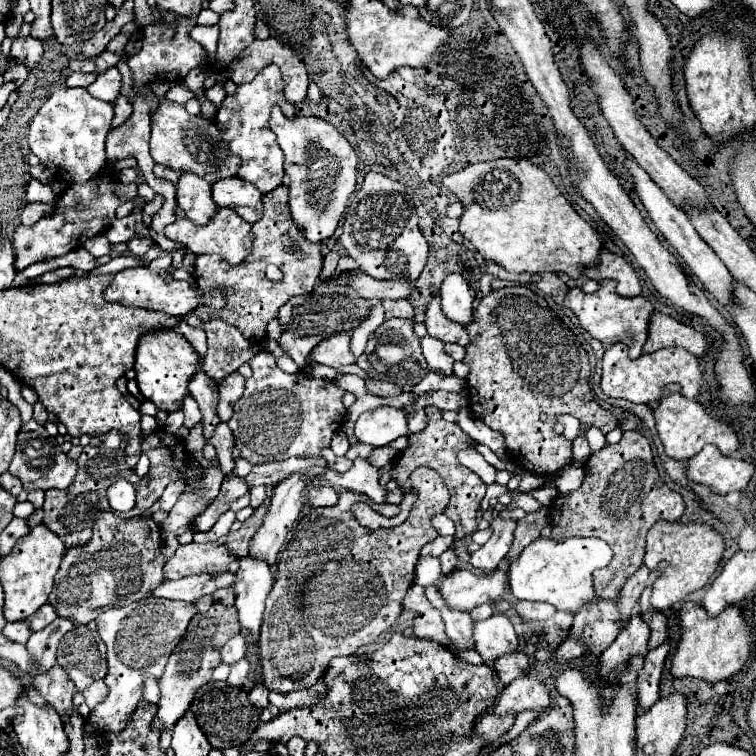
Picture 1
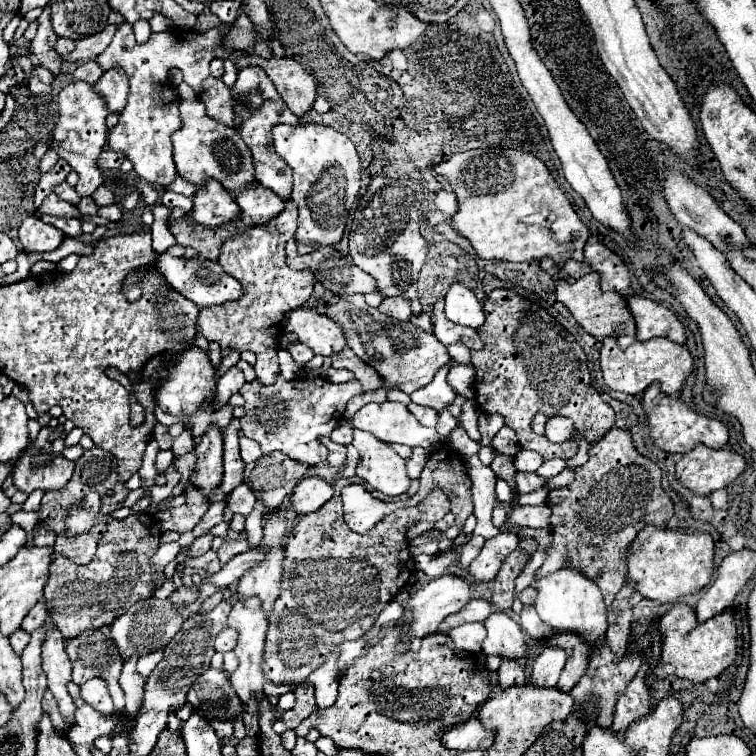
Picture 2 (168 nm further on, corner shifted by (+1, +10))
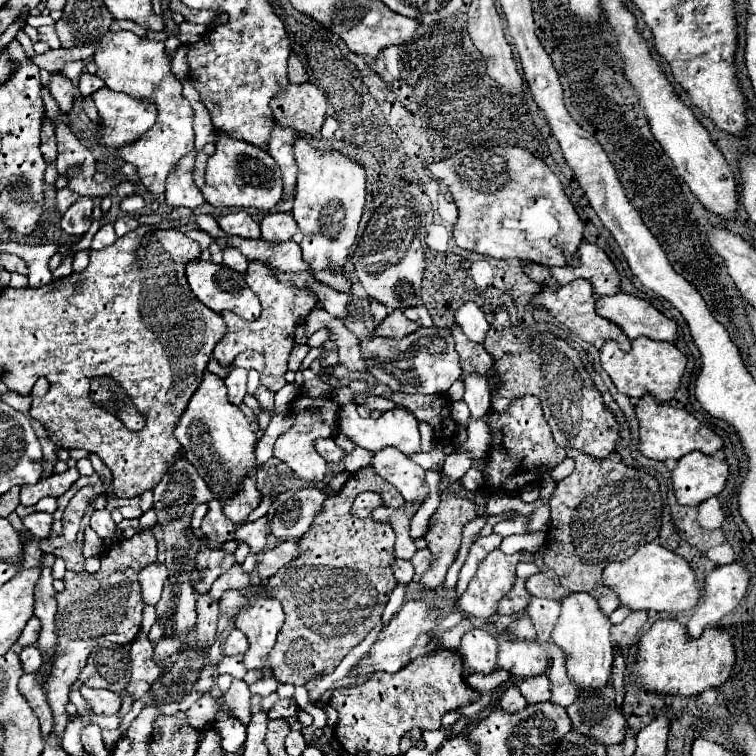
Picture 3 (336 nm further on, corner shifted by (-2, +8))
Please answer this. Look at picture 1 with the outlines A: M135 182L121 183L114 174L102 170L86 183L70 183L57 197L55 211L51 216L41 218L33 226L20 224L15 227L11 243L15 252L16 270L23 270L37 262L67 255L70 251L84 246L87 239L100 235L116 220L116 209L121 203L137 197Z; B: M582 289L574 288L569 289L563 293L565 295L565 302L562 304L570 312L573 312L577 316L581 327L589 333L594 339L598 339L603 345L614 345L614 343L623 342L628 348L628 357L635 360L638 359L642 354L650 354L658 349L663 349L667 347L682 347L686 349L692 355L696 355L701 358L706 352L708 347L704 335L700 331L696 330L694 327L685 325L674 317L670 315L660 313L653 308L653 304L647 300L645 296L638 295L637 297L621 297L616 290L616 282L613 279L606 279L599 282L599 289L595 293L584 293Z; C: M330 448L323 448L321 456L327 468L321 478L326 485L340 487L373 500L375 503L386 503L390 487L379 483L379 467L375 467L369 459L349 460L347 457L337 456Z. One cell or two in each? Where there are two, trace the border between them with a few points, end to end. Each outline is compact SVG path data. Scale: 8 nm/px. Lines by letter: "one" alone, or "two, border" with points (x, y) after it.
A: one
B: two, border (655, 309), (648, 317), (647, 335), (642, 344), (642, 353)
C: two, border (353, 461), (350, 467), (342, 472), (327, 468)

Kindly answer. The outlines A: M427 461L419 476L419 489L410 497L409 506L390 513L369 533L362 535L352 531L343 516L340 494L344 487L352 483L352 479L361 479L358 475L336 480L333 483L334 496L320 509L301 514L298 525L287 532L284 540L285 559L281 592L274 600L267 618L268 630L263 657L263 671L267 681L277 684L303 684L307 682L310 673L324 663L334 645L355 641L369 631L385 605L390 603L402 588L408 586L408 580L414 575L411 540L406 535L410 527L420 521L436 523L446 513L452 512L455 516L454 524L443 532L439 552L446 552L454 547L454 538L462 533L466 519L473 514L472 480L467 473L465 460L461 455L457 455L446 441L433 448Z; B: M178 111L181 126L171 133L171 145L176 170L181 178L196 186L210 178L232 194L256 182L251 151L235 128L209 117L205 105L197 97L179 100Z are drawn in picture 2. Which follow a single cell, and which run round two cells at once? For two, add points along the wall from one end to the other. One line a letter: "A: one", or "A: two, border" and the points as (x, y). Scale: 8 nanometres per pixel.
A: two, border (409, 505), (414, 505), (434, 487), (438, 487), (449, 498), (451, 511)
B: one

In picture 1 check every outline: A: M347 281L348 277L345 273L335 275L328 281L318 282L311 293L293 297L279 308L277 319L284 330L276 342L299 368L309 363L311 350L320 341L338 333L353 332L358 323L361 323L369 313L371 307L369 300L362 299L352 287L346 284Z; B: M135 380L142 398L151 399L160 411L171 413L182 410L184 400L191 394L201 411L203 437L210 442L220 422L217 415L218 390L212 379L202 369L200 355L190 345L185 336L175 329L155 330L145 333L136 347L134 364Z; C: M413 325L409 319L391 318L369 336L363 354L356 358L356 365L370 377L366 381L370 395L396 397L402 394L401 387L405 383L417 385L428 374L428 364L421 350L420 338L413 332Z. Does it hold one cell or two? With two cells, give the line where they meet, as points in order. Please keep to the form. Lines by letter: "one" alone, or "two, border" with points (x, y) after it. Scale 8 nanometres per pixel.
A: one
B: two, border (200, 360), (198, 368), (188, 383), (190, 393)
C: two, border (370, 378), (388, 380), (394, 382), (400, 388)

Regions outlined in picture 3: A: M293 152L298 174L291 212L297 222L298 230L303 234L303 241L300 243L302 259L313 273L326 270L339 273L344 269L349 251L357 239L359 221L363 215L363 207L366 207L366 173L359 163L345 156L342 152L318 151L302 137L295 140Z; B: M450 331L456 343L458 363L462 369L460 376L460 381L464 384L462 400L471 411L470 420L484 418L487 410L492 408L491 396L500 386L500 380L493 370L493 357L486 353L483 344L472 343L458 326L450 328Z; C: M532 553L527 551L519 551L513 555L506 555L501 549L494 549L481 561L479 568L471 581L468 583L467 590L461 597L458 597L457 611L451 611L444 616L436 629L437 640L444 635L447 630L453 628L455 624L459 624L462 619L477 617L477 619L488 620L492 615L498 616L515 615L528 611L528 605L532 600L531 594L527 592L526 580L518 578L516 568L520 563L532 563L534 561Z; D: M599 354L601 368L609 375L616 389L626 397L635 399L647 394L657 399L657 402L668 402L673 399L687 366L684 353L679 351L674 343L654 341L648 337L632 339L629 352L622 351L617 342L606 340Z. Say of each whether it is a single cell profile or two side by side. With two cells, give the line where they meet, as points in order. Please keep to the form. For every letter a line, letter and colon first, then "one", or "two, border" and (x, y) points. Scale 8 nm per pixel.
A: one
B: two, border (463, 382), (469, 374), (478, 374), (486, 380), (491, 395)
C: two, border (517, 577), (508, 592), (497, 603), (496, 613)
D: one

